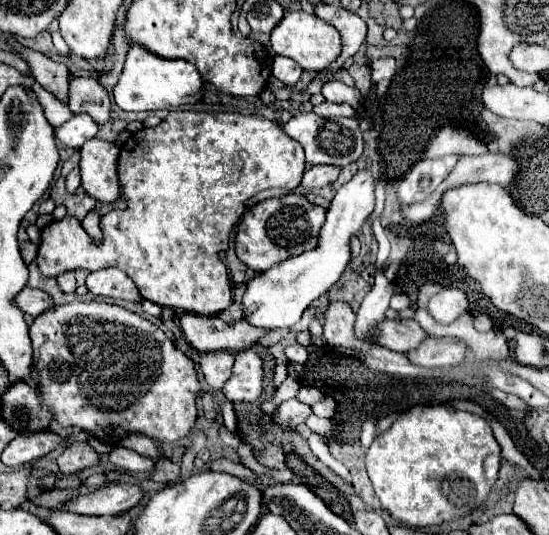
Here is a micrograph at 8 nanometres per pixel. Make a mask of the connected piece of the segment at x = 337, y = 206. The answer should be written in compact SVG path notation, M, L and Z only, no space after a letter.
M361 169L353 175L353 179L347 185L343 185L337 191L335 199L331 201L327 221L321 229L319 247L299 257L291 257L247 283L247 291L241 301L243 319L253 327L265 327L265 329L293 327L301 319L303 311L339 281L347 261L351 259L351 235L357 235L361 231L373 207L375 207L375 179L369 169Z

